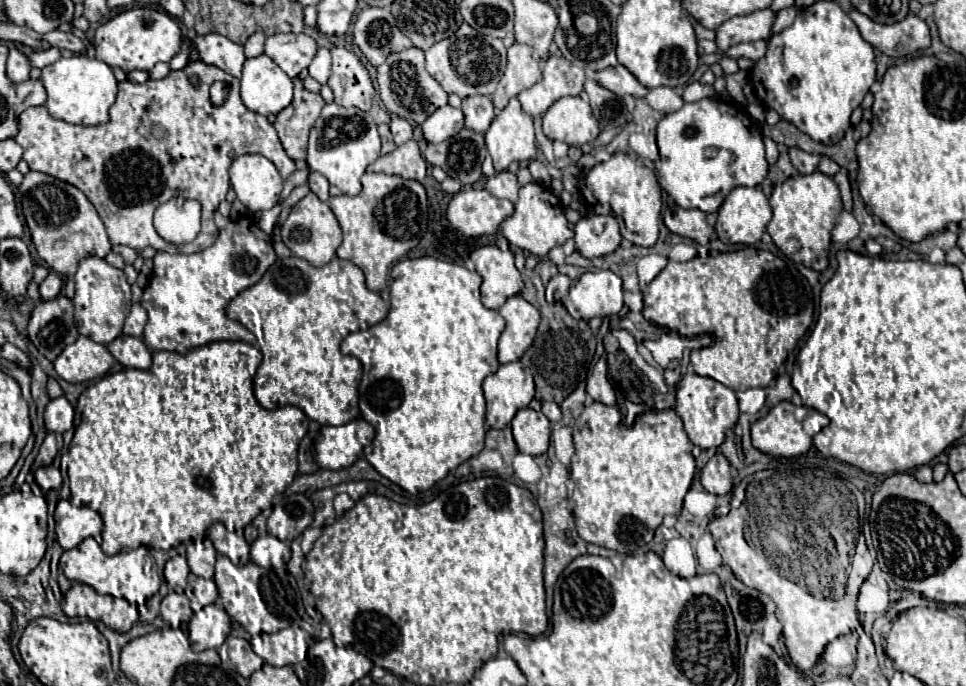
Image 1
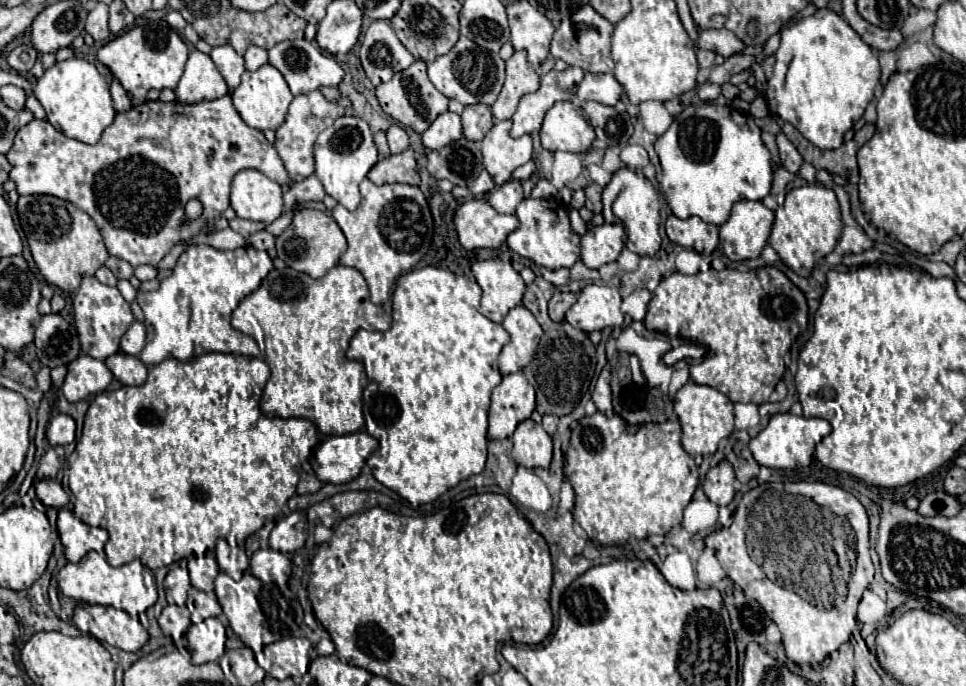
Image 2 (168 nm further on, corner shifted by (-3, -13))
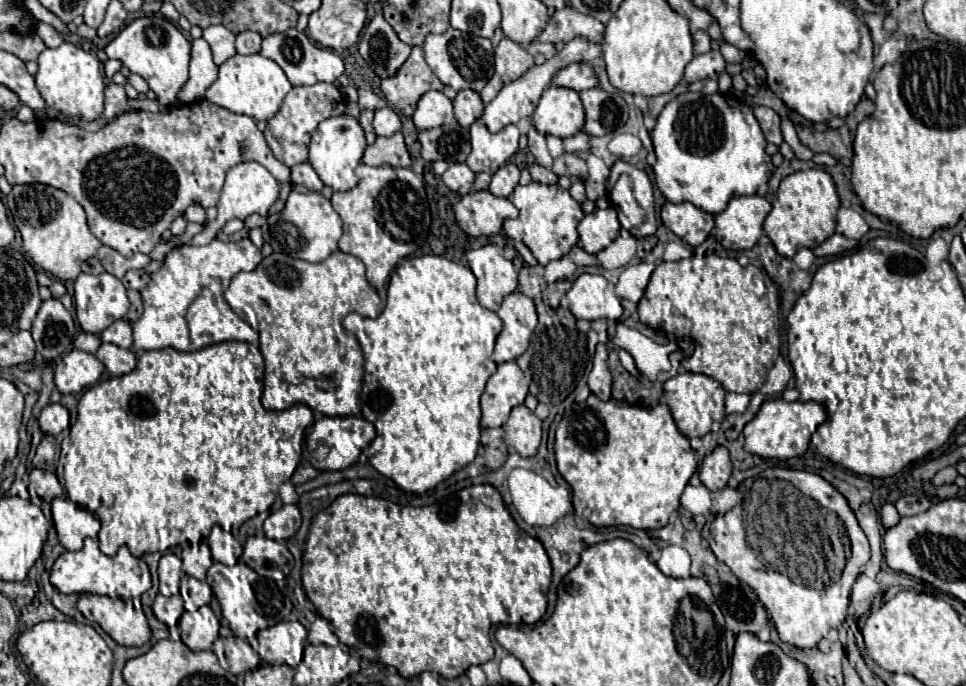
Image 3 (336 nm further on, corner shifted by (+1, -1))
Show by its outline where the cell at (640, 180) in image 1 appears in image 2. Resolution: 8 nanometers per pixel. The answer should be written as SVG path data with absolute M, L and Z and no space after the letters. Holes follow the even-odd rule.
M619 169L613 175L611 183L603 189L603 211L611 211L611 205L613 205L613 213L625 225L629 249L641 257L655 255L659 251L659 245L661 245L661 237L659 237L659 207L661 207L661 203L659 203L659 195L653 189L651 181L647 181L645 177L637 177L631 171ZM623 181L625 181L625 187L623 187Z

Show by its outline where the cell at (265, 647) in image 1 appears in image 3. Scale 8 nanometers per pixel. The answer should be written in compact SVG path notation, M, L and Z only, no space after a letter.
M282 621L257 634L261 659L269 664L287 664L295 668L302 660L307 638L307 630L299 621Z

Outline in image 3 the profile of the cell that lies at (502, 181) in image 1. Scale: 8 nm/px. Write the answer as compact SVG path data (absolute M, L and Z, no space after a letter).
M505 163L503 167L499 167L499 171L493 175L493 181L489 185L489 191L495 197L509 197L513 193L513 189L519 183L519 169L513 163Z

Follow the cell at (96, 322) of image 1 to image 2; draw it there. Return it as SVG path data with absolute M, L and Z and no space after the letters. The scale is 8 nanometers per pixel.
M85 277L81 281L81 287L73 299L73 317L75 317L75 327L81 341L81 351L101 361L105 361L109 355L119 351L119 341L125 329L129 329L129 325L133 323L131 307L121 297L119 289L103 285L95 277Z

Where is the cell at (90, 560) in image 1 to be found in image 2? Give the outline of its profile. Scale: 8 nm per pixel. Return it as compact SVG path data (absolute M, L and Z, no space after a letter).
M95 551L87 553L79 563L67 563L59 571L57 583L59 583L59 591L65 597L71 597L83 603L109 605L129 613L131 617L139 617L139 613L143 613L147 607L151 607L157 601L157 587L153 573L149 568L143 567L141 561L135 559L121 567L111 567Z

